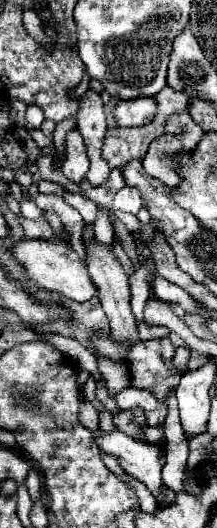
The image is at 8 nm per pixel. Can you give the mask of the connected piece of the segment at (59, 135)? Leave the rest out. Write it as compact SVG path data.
M67 118L62 122L59 122L56 125L55 131L53 133L54 148L58 150L58 158L60 158L60 160L62 160L62 154L60 154L60 152L62 152L62 148L64 148L65 136L67 132L77 127L77 123L72 121L76 120L74 118Z

